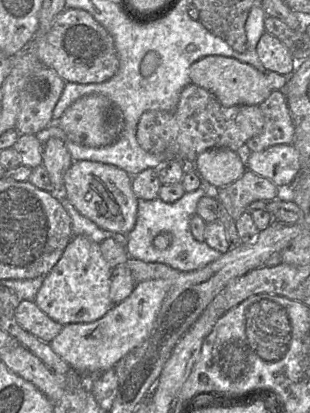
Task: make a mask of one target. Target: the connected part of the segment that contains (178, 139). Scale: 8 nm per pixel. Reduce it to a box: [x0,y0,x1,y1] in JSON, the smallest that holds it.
[137,83,264,162]

